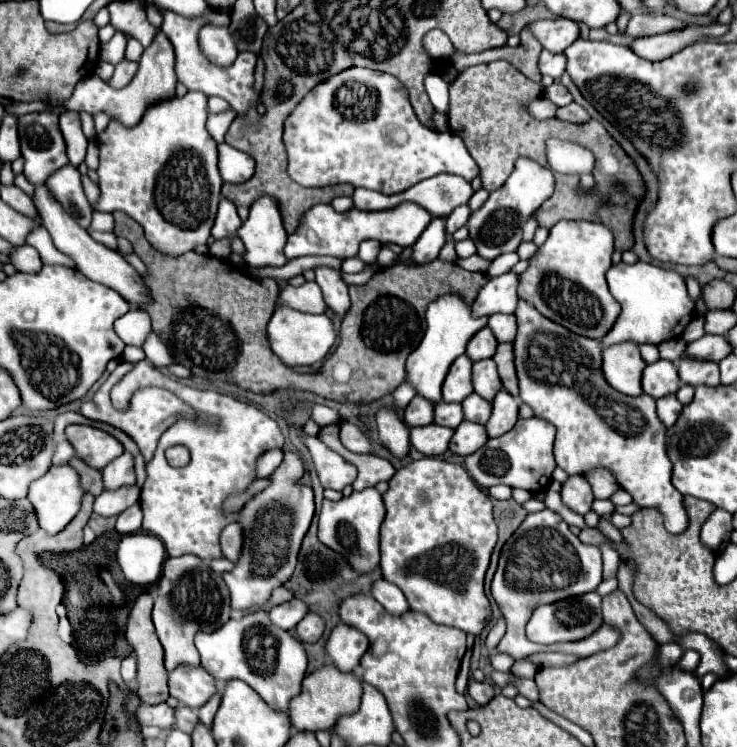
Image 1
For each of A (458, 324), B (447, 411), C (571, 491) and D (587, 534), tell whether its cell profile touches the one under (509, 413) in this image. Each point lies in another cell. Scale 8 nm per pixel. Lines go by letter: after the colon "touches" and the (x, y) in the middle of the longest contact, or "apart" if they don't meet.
A: apart
B: apart
C: apart
D: apart

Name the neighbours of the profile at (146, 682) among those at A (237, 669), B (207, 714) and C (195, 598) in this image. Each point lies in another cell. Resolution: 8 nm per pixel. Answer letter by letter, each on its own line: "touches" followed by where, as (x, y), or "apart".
A: apart
B: apart
C: touches (157, 635)

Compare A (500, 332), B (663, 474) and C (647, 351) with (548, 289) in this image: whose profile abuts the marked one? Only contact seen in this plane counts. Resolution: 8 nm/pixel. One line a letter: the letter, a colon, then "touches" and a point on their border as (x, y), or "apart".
A: apart
B: touches (557, 323)
C: apart

